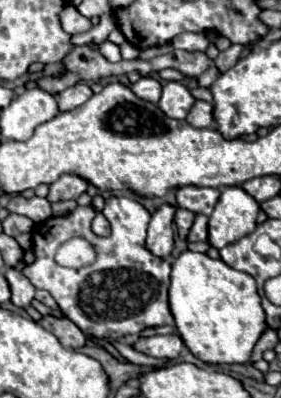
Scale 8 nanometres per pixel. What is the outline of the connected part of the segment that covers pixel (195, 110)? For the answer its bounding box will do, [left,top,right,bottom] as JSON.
[187,101,213,127]

